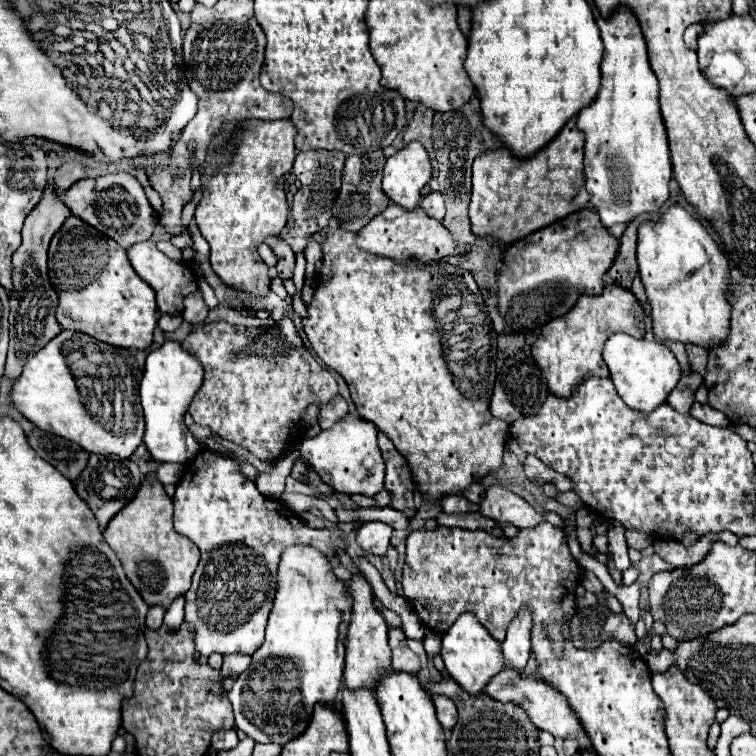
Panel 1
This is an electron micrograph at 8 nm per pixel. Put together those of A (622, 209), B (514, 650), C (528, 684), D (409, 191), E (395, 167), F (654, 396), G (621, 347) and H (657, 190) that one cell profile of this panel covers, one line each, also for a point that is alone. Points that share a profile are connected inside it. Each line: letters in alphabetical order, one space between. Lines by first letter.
A H
B
C
D E
F G

